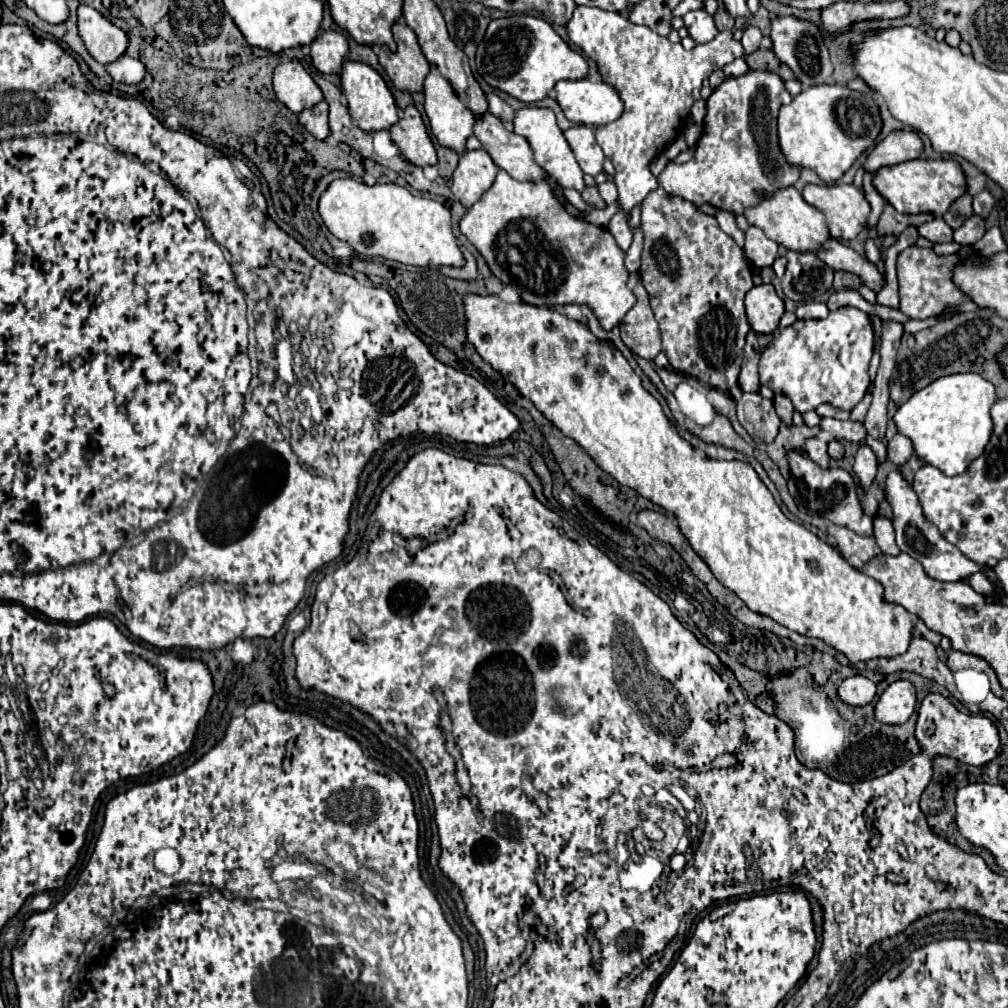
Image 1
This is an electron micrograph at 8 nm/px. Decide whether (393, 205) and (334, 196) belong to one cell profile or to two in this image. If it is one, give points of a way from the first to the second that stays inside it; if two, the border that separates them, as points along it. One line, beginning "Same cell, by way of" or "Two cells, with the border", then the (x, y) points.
Same cell, by way of (364, 203)

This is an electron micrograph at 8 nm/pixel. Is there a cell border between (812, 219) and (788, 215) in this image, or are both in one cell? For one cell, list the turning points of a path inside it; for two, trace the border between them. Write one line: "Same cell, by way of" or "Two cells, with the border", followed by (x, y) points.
Same cell, by way of (798, 225)

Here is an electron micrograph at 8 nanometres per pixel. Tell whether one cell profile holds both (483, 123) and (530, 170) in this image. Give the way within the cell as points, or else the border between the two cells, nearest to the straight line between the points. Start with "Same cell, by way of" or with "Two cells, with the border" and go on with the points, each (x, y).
Same cell, by way of (488, 138), (513, 153)

